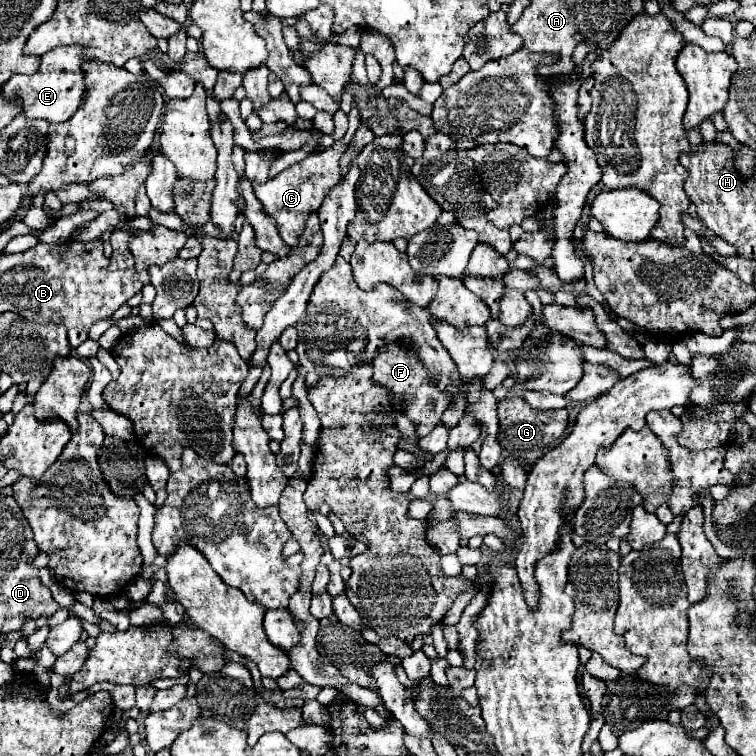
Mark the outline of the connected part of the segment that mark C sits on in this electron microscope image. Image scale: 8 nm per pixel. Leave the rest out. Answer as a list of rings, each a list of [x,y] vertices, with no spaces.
[[[346,136],[338,142],[334,142],[330,148],[310,152],[302,162],[282,170],[272,180],[268,180],[264,184],[252,184],[256,198],[264,206],[264,212],[276,220],[278,232],[280,232],[282,240],[288,246],[298,244],[298,236],[302,234],[302,228],[304,228],[304,222],[306,222],[308,214],[316,212],[320,208],[320,204],[322,204],[324,196],[328,194],[328,190],[334,184],[338,184],[338,180],[342,178],[340,158],[342,158],[344,152],[346,152]]]

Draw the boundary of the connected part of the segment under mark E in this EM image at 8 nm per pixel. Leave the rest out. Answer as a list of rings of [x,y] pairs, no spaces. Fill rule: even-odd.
[[[62,46],[46,52],[40,58],[40,68],[32,76],[14,76],[4,84],[4,96],[12,98],[18,94],[22,98],[22,110],[26,118],[44,118],[48,122],[64,122],[68,120],[80,106],[82,96],[86,92],[82,66],[88,62],[84,56],[84,48],[78,46]]]

